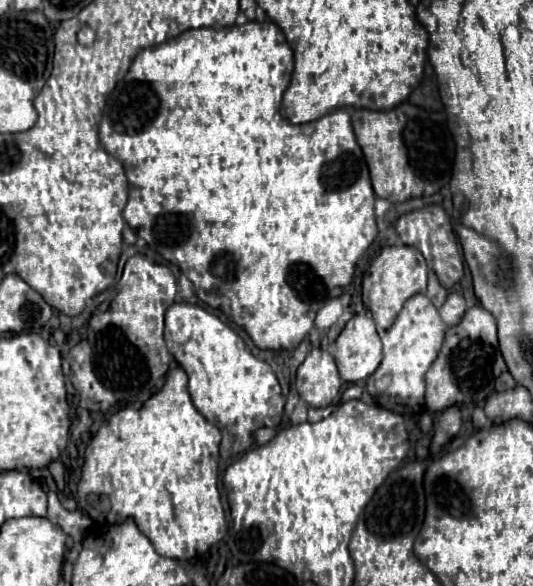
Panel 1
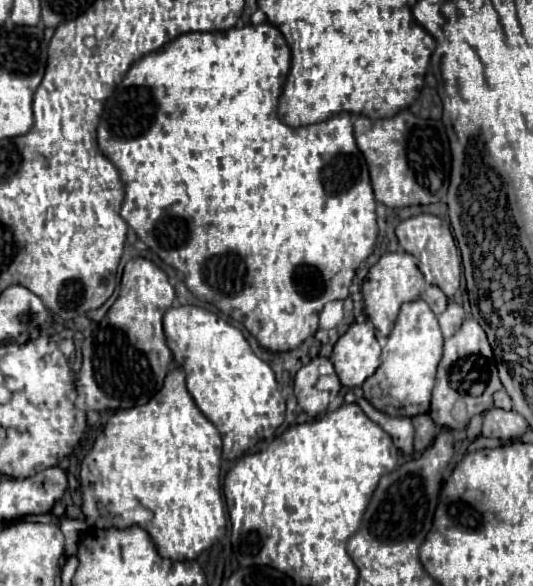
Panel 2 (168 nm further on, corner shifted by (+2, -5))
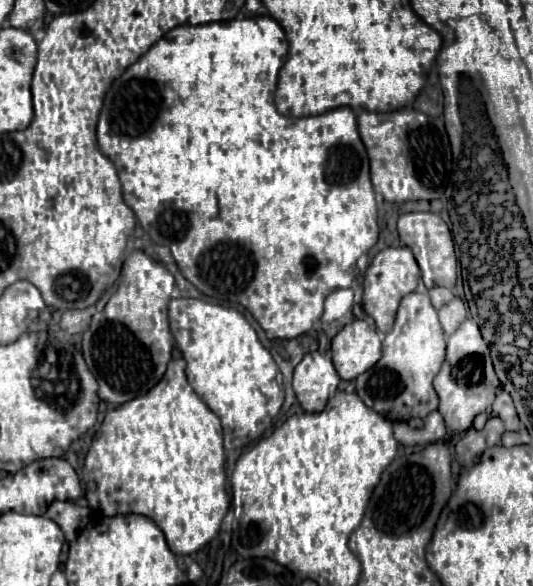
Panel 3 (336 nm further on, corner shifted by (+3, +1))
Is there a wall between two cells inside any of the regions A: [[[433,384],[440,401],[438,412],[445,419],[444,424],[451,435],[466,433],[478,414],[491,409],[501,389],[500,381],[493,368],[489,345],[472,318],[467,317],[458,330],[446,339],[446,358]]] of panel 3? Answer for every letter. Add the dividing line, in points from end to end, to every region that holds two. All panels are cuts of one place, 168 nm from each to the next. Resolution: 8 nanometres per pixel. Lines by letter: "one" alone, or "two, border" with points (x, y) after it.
A: one

